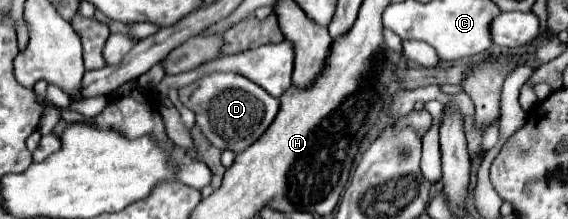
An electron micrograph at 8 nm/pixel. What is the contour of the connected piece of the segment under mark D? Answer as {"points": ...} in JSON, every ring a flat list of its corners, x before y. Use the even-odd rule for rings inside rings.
{"points":[[212,72,202,76,180,90,180,102,196,114,196,124,212,146,236,154,244,152,268,130,280,108,280,102,264,88,234,72]]}

